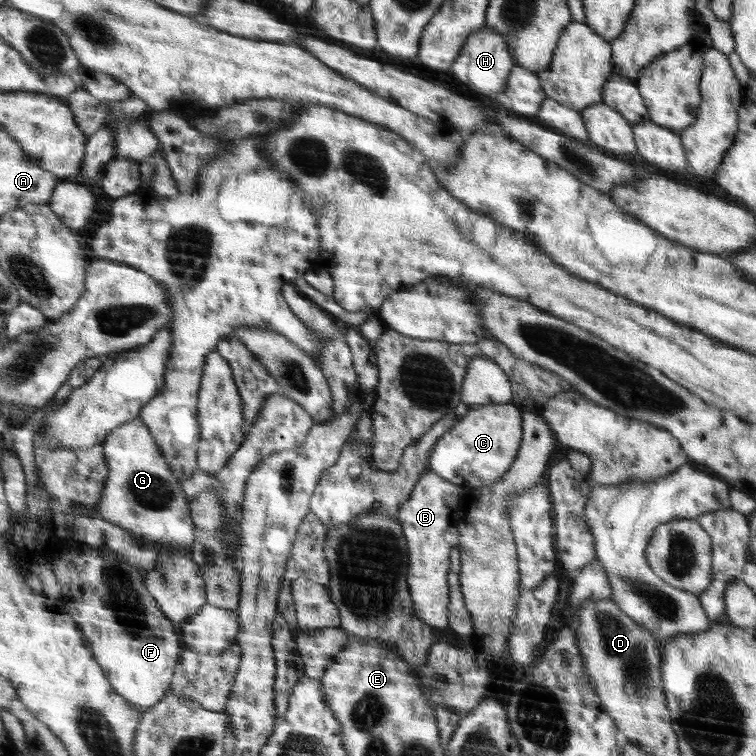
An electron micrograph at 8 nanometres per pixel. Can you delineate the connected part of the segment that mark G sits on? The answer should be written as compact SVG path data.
M141 418L123 424L110 434L104 446L110 476L99 506L102 517L153 541L190 546L197 531L191 520L190 500L149 425Z

